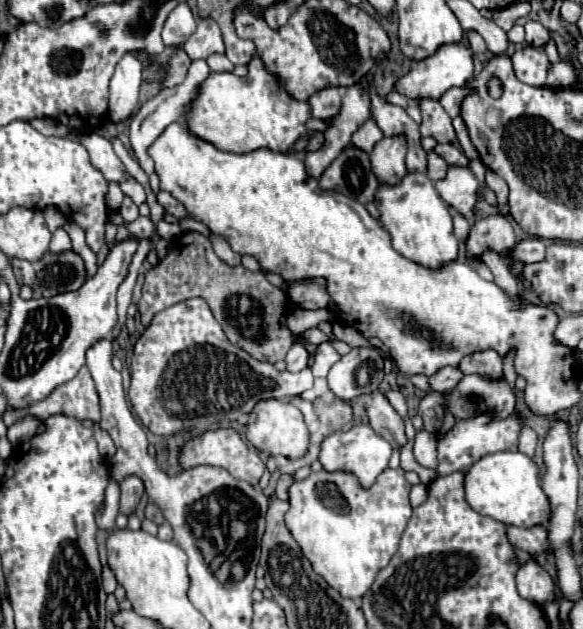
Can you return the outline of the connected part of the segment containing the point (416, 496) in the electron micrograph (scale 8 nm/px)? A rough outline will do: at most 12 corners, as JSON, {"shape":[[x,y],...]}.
{"shape":[[415,484],[411,488],[411,506],[427,500],[427,486]]}

